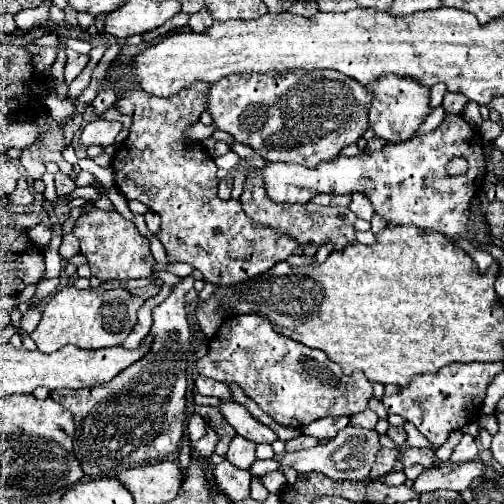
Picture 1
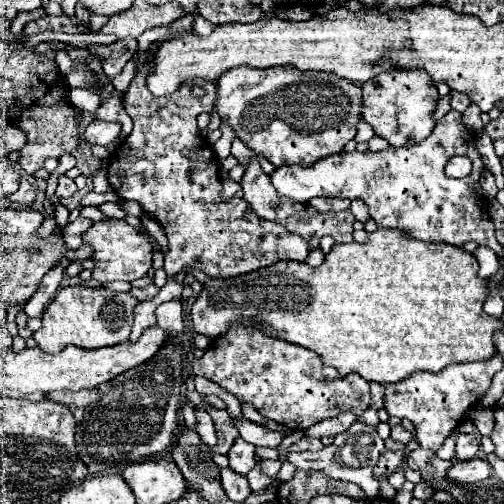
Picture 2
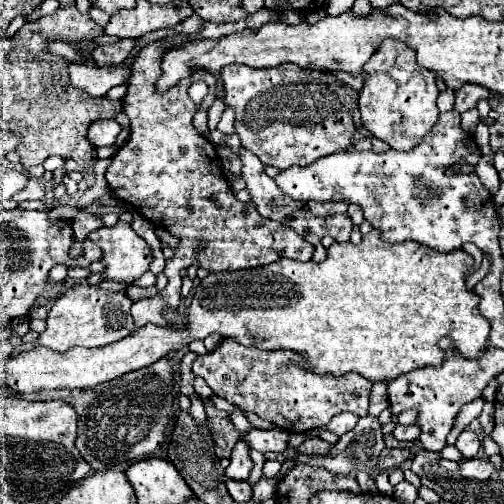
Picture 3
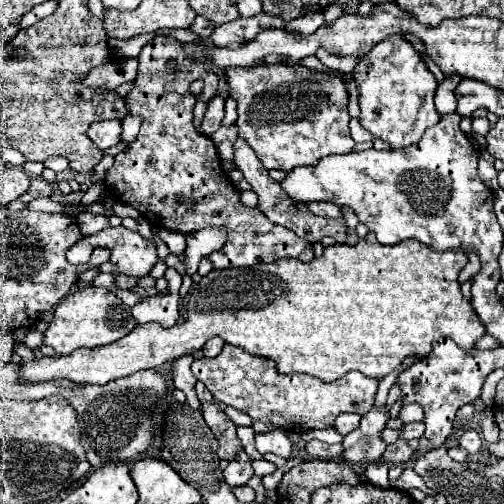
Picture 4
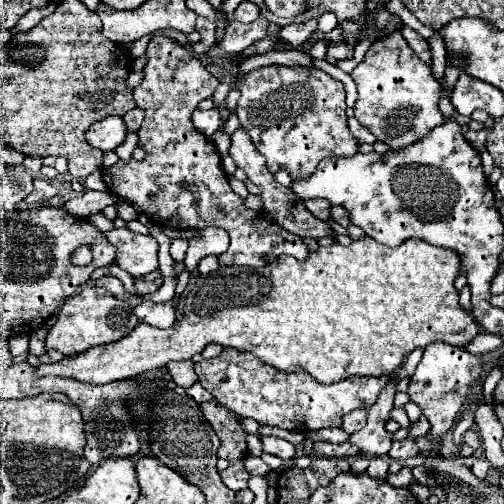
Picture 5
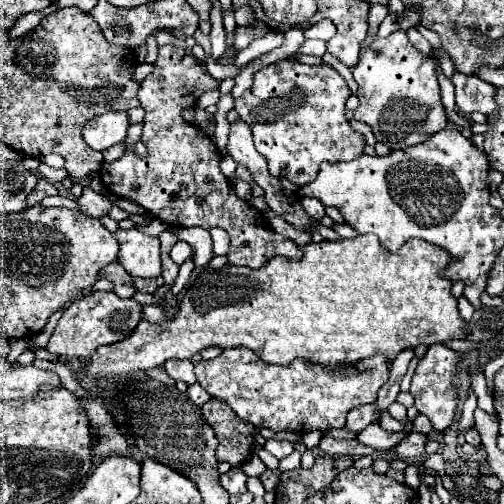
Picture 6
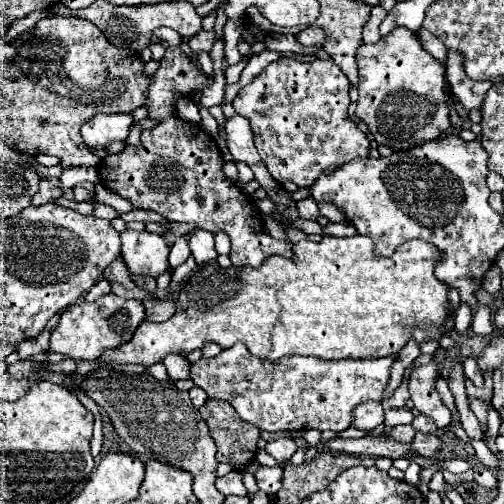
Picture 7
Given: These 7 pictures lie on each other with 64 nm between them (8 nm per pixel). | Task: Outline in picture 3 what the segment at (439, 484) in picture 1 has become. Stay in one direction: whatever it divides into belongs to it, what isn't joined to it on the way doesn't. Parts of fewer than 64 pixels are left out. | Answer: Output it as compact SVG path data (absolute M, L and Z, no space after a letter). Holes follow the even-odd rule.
M464 460L460 464L460 474L464 478L474 478L474 480L488 480L492 476L496 468L490 464L490 462L484 462L484 460Z

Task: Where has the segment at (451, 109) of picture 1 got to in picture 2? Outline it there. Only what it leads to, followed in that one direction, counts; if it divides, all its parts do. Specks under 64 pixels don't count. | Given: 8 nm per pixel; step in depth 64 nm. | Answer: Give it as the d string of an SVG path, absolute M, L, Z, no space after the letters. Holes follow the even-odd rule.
M452 92L452 108L454 108L454 110L464 112L470 104L472 104L472 100L470 100L470 96L468 96L468 94L462 94L462 92Z

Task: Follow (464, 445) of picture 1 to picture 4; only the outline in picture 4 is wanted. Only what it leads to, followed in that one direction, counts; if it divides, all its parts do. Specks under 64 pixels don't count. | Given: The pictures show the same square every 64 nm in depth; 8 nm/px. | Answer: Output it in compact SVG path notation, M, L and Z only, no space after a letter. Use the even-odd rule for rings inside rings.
M466 430L462 436L460 436L460 446L468 450L468 454L476 454L482 446L482 440L478 436L478 432L474 430Z

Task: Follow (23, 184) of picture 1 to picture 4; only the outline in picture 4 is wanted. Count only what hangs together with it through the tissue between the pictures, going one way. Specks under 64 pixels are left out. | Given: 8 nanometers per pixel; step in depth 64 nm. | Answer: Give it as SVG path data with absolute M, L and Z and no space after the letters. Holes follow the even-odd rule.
M34 178L30 190L22 196L22 200L24 200L24 202L32 202L32 200L36 200L36 198L52 196L52 194L54 194L54 188L50 186L50 182L46 182L46 180L42 180L42 178Z

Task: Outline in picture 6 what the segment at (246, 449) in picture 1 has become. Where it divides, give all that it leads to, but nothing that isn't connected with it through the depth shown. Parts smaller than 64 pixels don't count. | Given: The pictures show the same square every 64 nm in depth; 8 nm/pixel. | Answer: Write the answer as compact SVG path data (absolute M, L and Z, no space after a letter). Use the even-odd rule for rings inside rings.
M230 468L230 472L220 476L220 486L228 494L242 494L246 490L246 474L242 468Z

